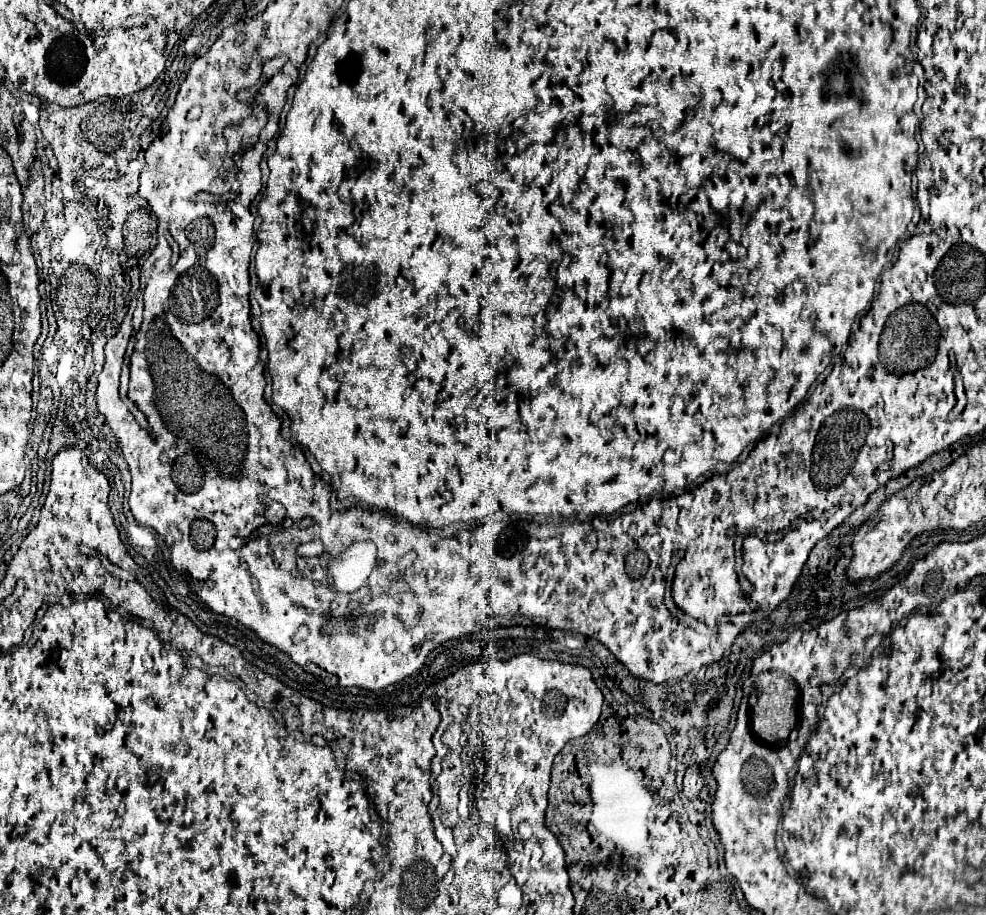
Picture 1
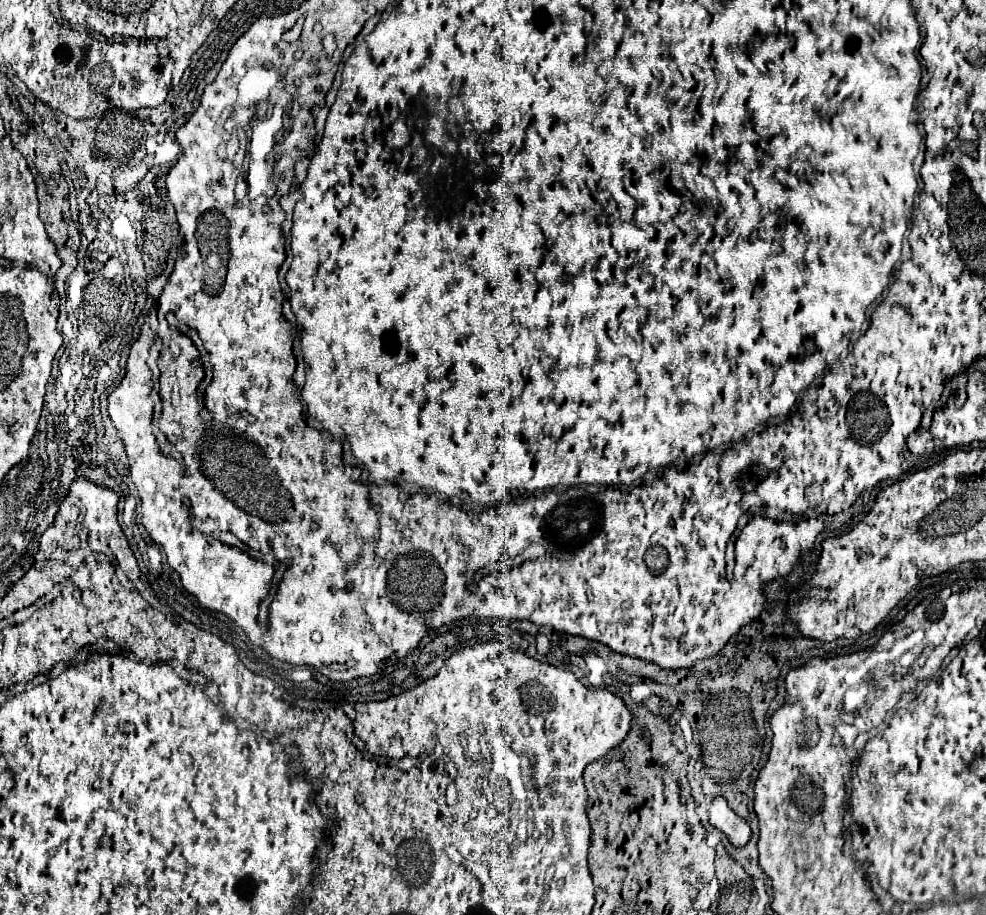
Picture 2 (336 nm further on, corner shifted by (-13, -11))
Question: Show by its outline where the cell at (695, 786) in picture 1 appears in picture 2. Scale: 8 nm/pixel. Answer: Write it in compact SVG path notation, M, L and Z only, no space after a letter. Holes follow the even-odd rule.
M714 796L712 798L712 802L708 806L708 820L716 830L724 832L726 838L734 846L744 846L750 838L748 822L744 822L740 816L736 816L732 812L732 808L728 806L724 796Z

